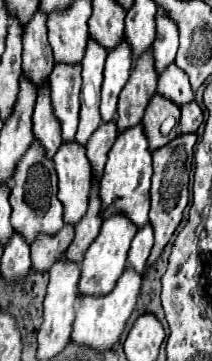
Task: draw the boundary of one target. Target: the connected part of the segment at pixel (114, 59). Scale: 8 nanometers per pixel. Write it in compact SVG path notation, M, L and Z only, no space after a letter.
M123 38L123 44L117 44L117 48L111 48L105 62L105 80L101 90L101 118L107 122L117 112L117 96L123 90L125 82L129 80L133 64L133 52Z

